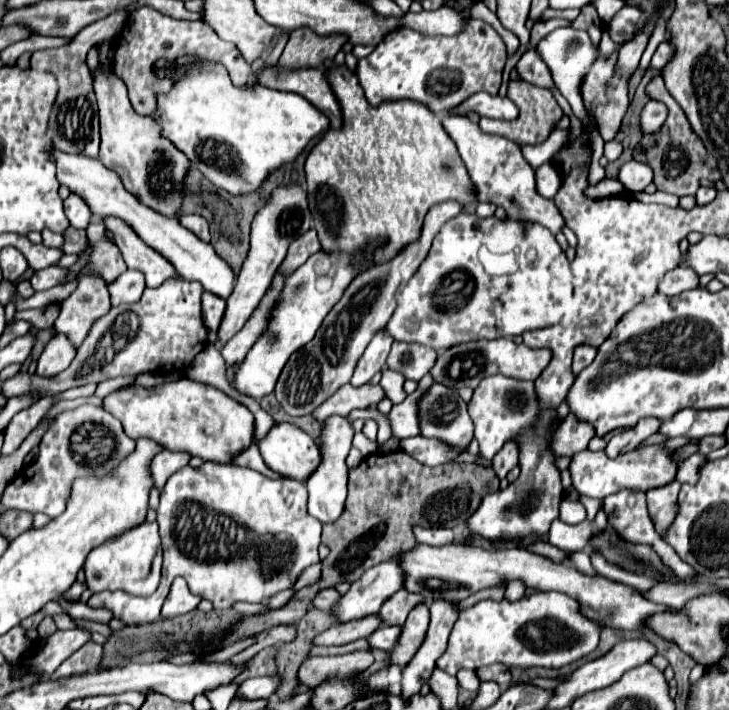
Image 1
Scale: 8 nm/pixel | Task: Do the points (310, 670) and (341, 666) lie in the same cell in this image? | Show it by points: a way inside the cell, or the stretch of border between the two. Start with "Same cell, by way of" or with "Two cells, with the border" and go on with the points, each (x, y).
Same cell, by way of (325, 663)

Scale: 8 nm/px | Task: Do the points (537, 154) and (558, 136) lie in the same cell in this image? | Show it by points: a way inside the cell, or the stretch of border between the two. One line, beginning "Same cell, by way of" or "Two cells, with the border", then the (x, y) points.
Same cell, by way of (550, 148)

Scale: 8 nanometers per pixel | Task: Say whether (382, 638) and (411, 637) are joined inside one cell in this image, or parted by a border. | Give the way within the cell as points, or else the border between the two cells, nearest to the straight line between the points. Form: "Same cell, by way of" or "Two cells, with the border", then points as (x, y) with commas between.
Two cells, with the border (390, 653), (397, 646), (399, 637), (402, 633), (402, 626)

